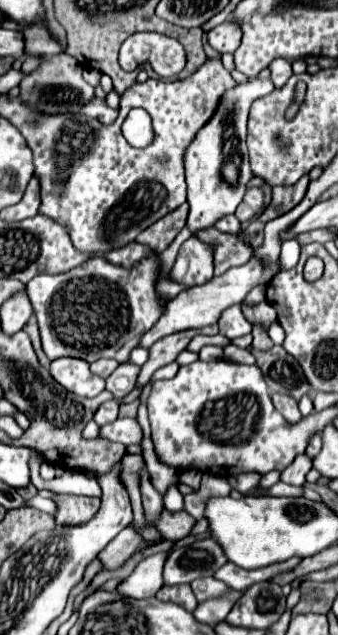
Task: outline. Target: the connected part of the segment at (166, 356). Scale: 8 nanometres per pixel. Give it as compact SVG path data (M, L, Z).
M210 325L210 327L202 327L202 329L186 329L186 331L178 331L174 335L168 335L160 341L156 341L152 347L150 347L150 359L146 361L146 365L142 367L140 371L140 377L138 377L138 385L136 387L142 387L148 383L148 379L152 377L152 373L172 361L176 361L176 357L180 355L180 351L186 349L186 345L190 343L190 339L198 333L204 333L204 335L216 335L218 333L218 325Z

